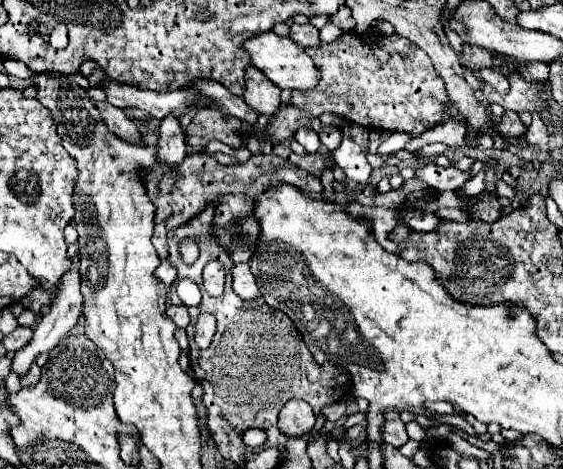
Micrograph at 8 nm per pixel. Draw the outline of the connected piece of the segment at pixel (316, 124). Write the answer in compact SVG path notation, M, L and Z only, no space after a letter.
M312 119L312 121L310 121L310 127L318 133L322 145L324 145L328 151L334 151L334 149L340 145L340 141L342 141L342 131L340 131L340 127L336 127L336 125L322 125L318 119Z

